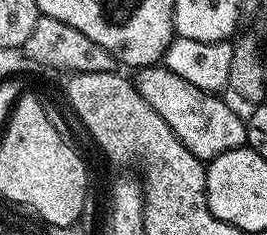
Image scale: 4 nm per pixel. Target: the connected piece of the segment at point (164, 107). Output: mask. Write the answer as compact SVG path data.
M165 64L147 65L137 70L138 77L133 78L138 94L168 123L168 127L204 163L224 155L224 151L240 149L246 145L246 123L243 114L238 114L221 96L200 91L192 83L184 83L180 75L168 71Z

